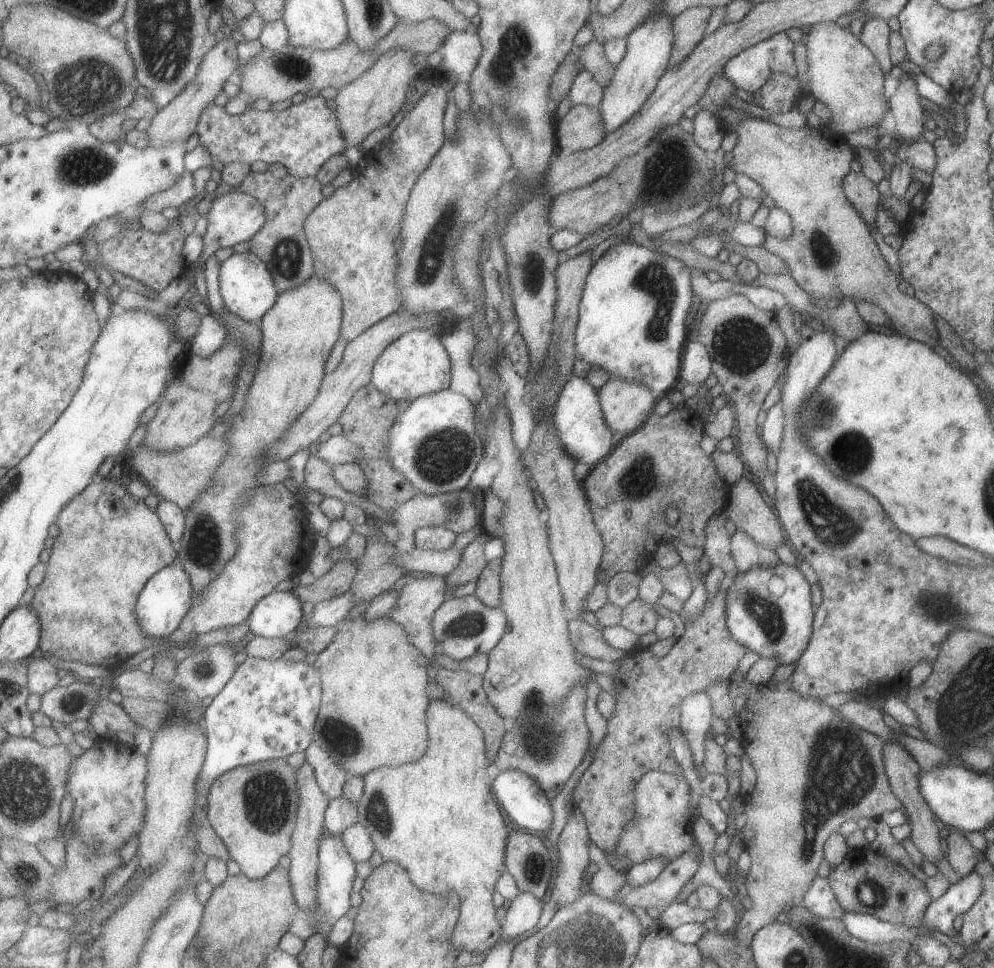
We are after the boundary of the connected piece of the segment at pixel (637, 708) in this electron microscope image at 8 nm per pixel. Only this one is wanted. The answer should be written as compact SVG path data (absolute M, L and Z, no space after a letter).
M723 591L718 592L710 602L704 604L701 614L692 622L685 623L684 632L672 645L667 654L654 658L649 650L637 649L627 651L614 663L615 674L612 675L613 688L616 692L614 715L606 722L606 733L593 751L593 757L587 768L572 788L573 808L577 808L586 822L590 842L605 853L611 853L618 841L618 836L626 821L634 814L634 786L647 771L663 771L670 775L681 775L682 770L673 757L669 747L669 729L680 730L680 702L686 696L700 693L712 681L727 682L736 670L737 662L747 651L726 630Z

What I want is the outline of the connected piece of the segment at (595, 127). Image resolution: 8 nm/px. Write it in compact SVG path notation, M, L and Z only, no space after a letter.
M570 106L557 121L559 150L577 152L599 144L606 135L598 107Z

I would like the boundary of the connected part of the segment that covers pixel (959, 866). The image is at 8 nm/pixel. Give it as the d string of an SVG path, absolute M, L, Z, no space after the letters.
M959 829L951 830L946 838L948 850L945 858L959 878L973 871L978 861L978 850L970 842Z

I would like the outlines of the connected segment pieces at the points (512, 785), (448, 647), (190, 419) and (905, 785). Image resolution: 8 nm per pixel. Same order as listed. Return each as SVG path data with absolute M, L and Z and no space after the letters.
M509 769L499 773L492 785L507 818L515 827L548 832L553 820L551 801L536 780L520 770Z
M476 594L451 597L439 607L432 624L439 651L453 660L465 660L477 652L489 654L508 632L508 616L503 608L487 606Z
M171 386L169 392L165 393L165 404L147 424L147 433L139 448L145 446L158 451L173 452L195 444L220 422L217 417L219 403L210 392L198 391L191 386Z
M890 741L884 743L884 747L882 748L882 761L884 762L884 771L887 775L891 790L897 797L897 800L902 804L907 822L911 827L909 838L913 841L917 850L922 852L925 861L934 864L932 860L942 858L943 854L939 848L939 836L937 835L937 826L935 822L933 822L933 811L929 808L925 800L922 799L920 788L918 787L920 766L902 746L899 746L899 743L891 743Z

